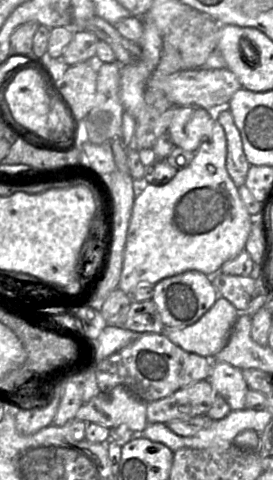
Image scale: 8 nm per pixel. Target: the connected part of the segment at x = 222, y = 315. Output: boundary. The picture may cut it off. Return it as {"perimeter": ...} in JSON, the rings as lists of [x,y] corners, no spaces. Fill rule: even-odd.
{"perimeter":[[[219,297],[214,305],[193,325],[184,328],[164,327],[162,334],[186,352],[205,358],[214,358],[226,346],[238,316],[239,311],[227,299]]]}

